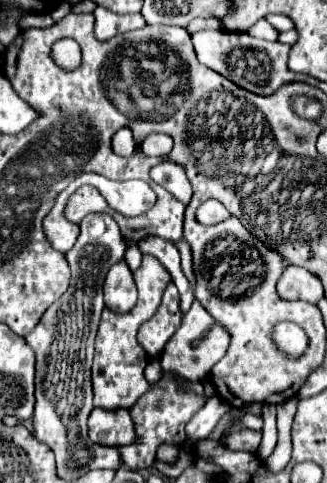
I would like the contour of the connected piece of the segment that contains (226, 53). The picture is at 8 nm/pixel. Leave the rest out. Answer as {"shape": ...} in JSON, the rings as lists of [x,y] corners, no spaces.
{"shape":[[[259,19],[253,27],[249,27],[247,33],[231,33],[231,31],[223,31],[223,29],[217,29],[217,31],[207,29],[207,31],[195,33],[191,39],[193,39],[193,47],[195,47],[199,63],[207,65],[209,69],[213,69],[213,71],[221,73],[223,77],[227,77],[229,81],[233,81],[235,85],[239,85],[251,93],[257,93],[257,95],[271,95],[283,83],[299,81],[299,79],[307,77],[301,73],[293,73],[287,67],[291,45],[277,43],[279,33],[265,19]]]}

